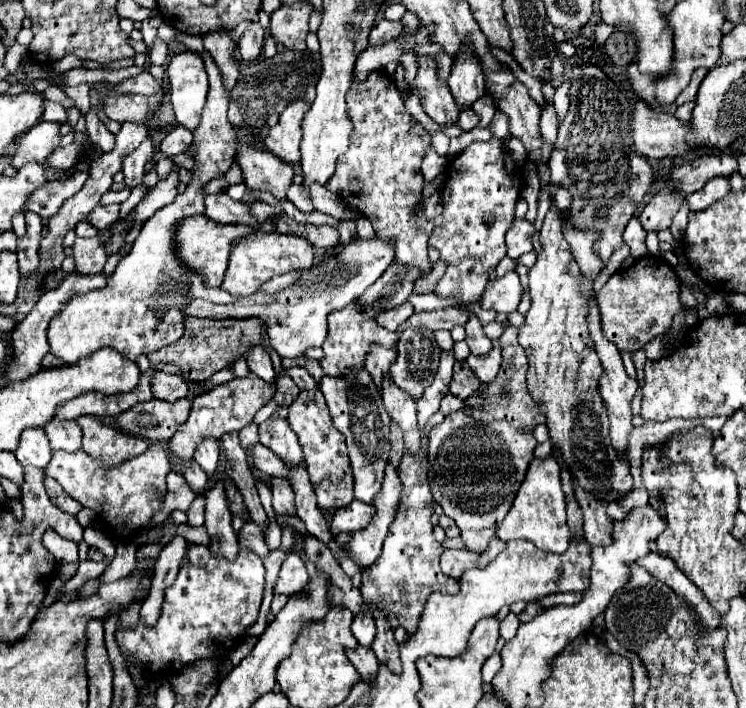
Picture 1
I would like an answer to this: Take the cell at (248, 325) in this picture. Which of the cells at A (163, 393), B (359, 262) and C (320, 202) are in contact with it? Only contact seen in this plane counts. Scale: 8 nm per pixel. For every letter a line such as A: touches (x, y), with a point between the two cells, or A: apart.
A: touches (186, 378)
B: touches (231, 318)
C: apart

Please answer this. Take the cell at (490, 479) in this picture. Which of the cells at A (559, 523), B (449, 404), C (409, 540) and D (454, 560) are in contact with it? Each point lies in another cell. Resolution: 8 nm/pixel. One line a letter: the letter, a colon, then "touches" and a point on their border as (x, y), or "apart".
A: touches (514, 497)
B: touches (452, 411)
C: touches (427, 476)
D: touches (472, 551)

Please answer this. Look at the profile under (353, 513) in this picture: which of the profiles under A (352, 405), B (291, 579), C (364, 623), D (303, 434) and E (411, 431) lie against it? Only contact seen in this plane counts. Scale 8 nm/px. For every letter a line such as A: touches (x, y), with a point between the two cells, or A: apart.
A: touches (363, 501)
B: apart
C: apart
D: touches (345, 506)
E: apart

